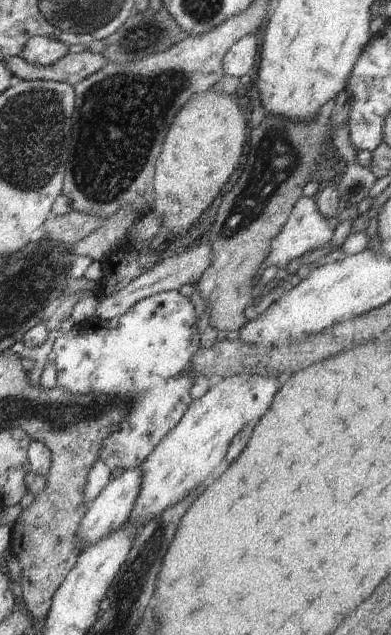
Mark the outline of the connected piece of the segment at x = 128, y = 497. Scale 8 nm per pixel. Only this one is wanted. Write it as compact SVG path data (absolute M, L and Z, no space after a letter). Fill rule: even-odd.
M141 466L133 469L124 469L116 479L111 481L102 489L102 492L89 504L88 512L78 528L78 544L80 549L88 548L90 544L96 544L98 540L107 537L115 529L122 527L133 511L136 497L141 487Z

